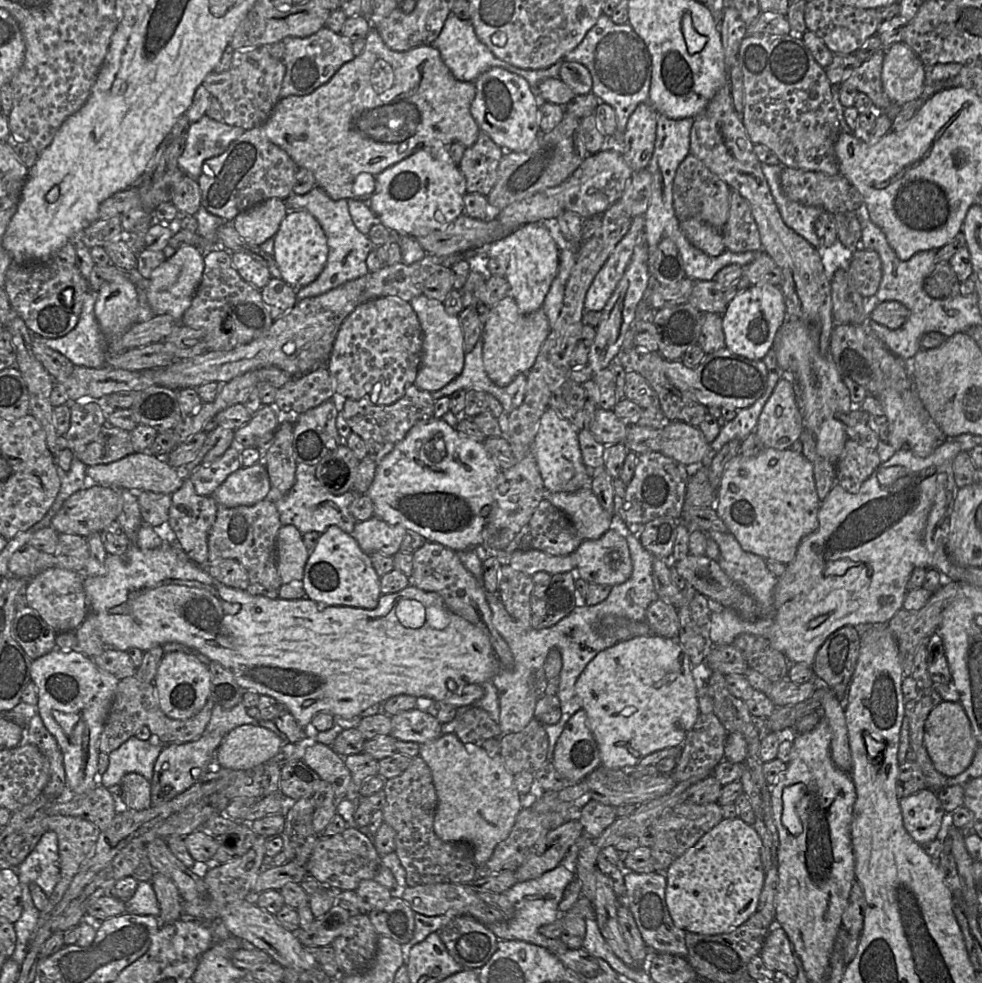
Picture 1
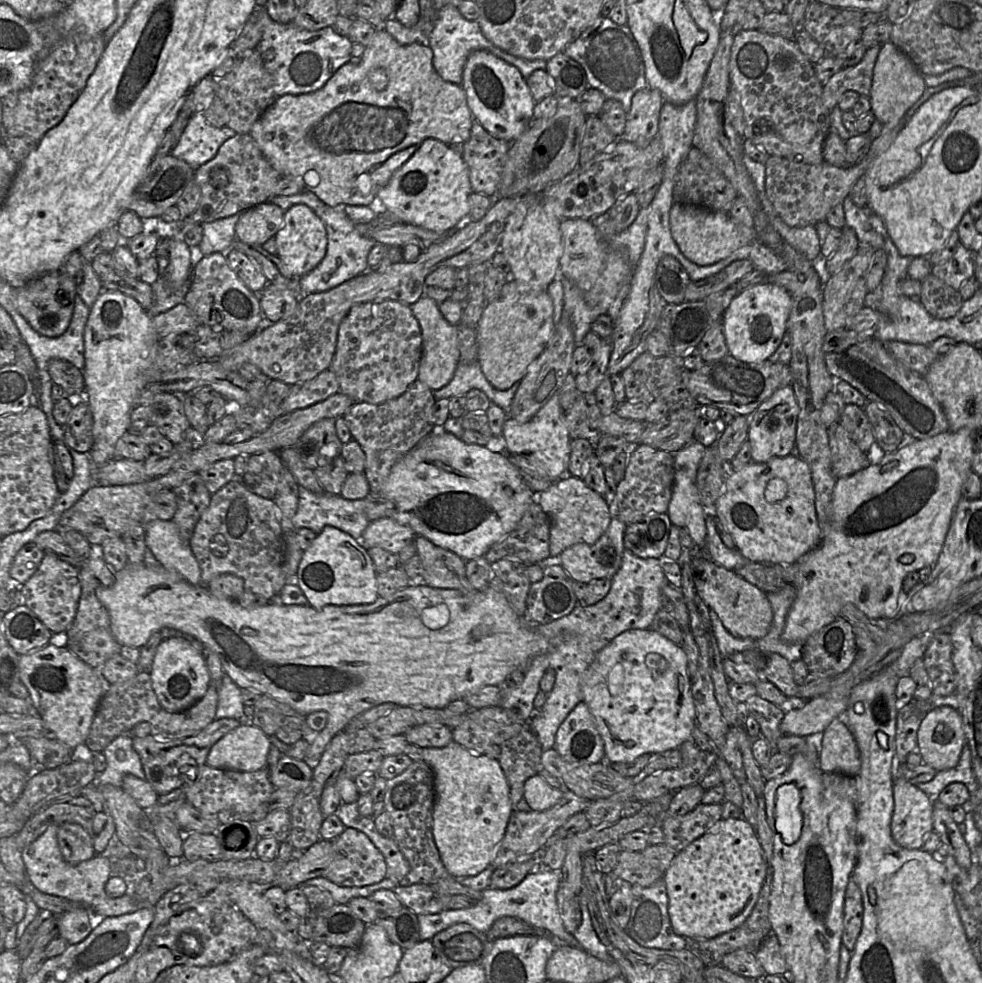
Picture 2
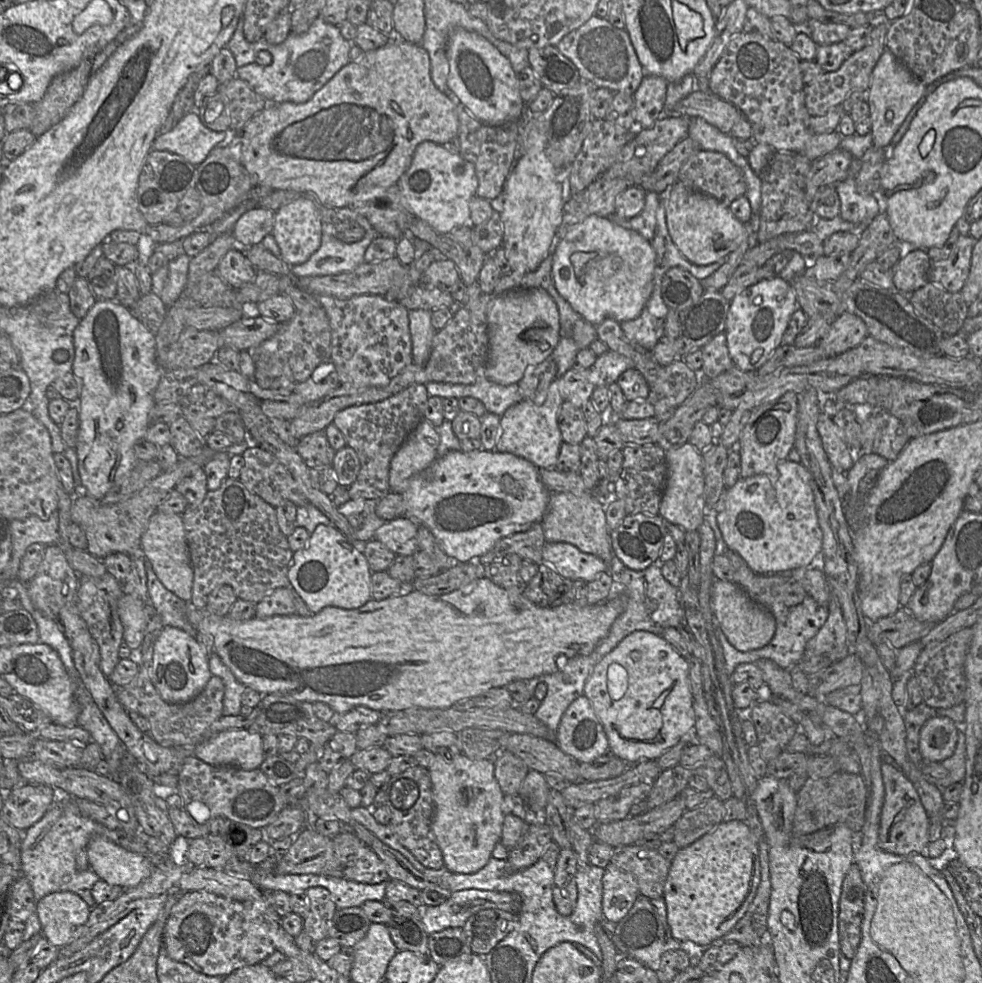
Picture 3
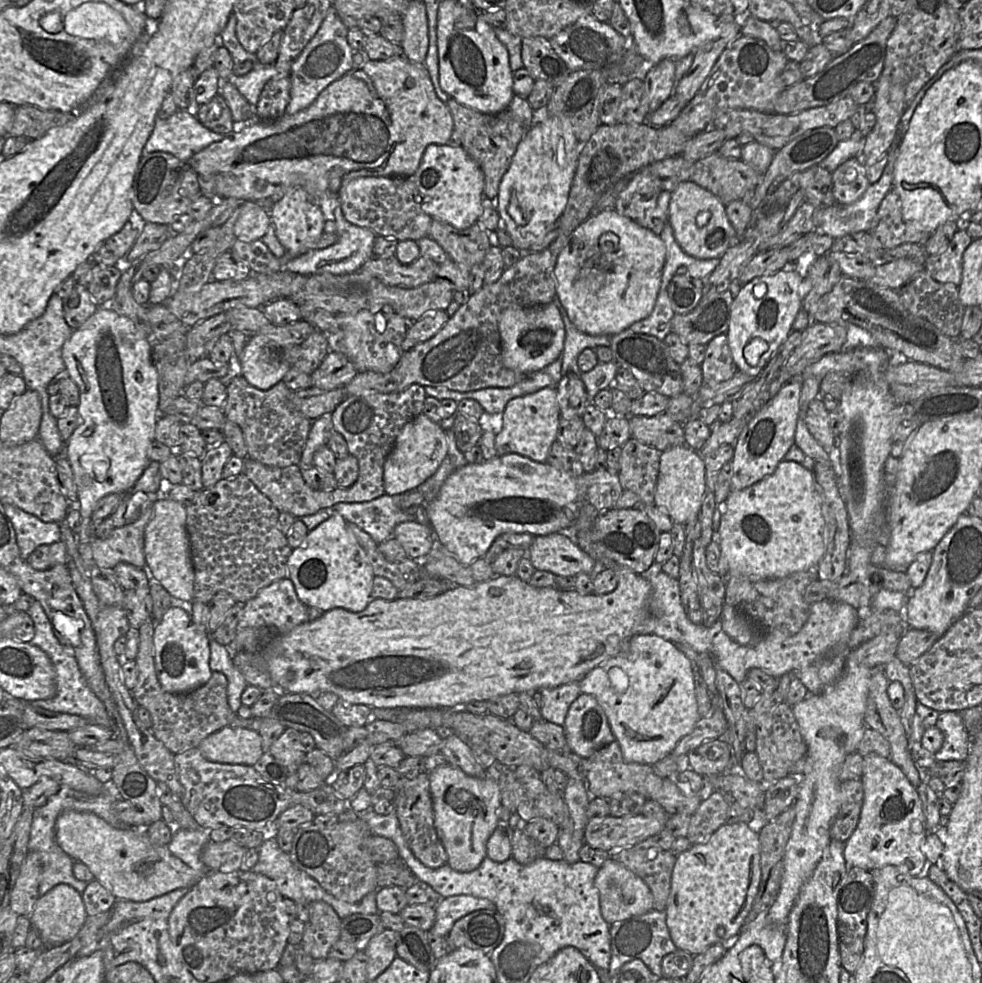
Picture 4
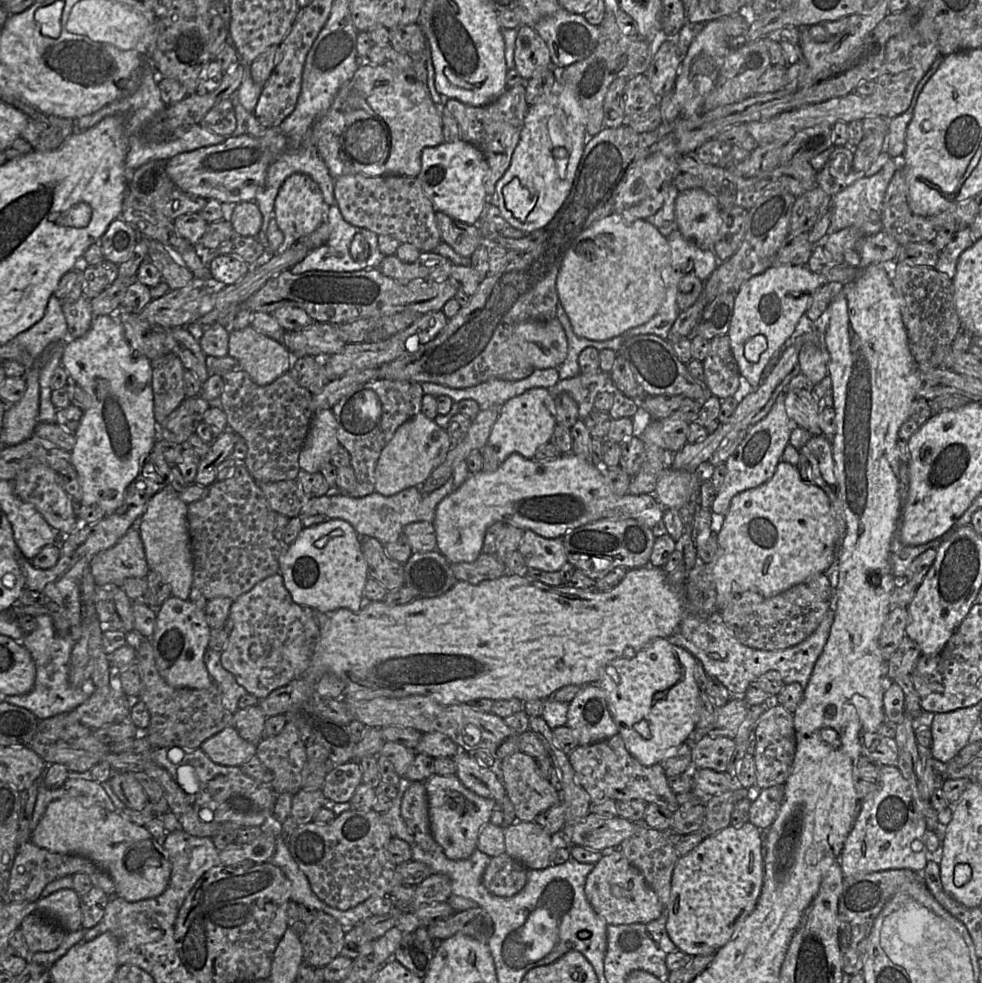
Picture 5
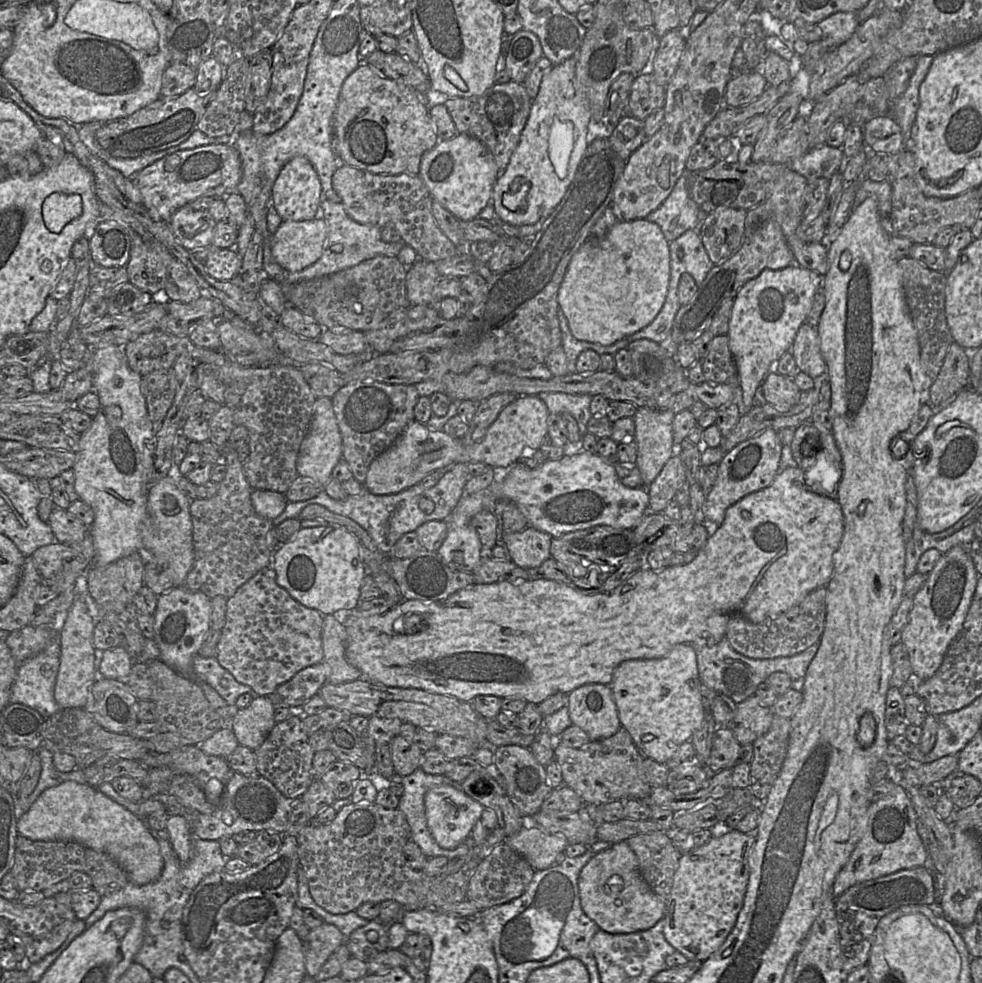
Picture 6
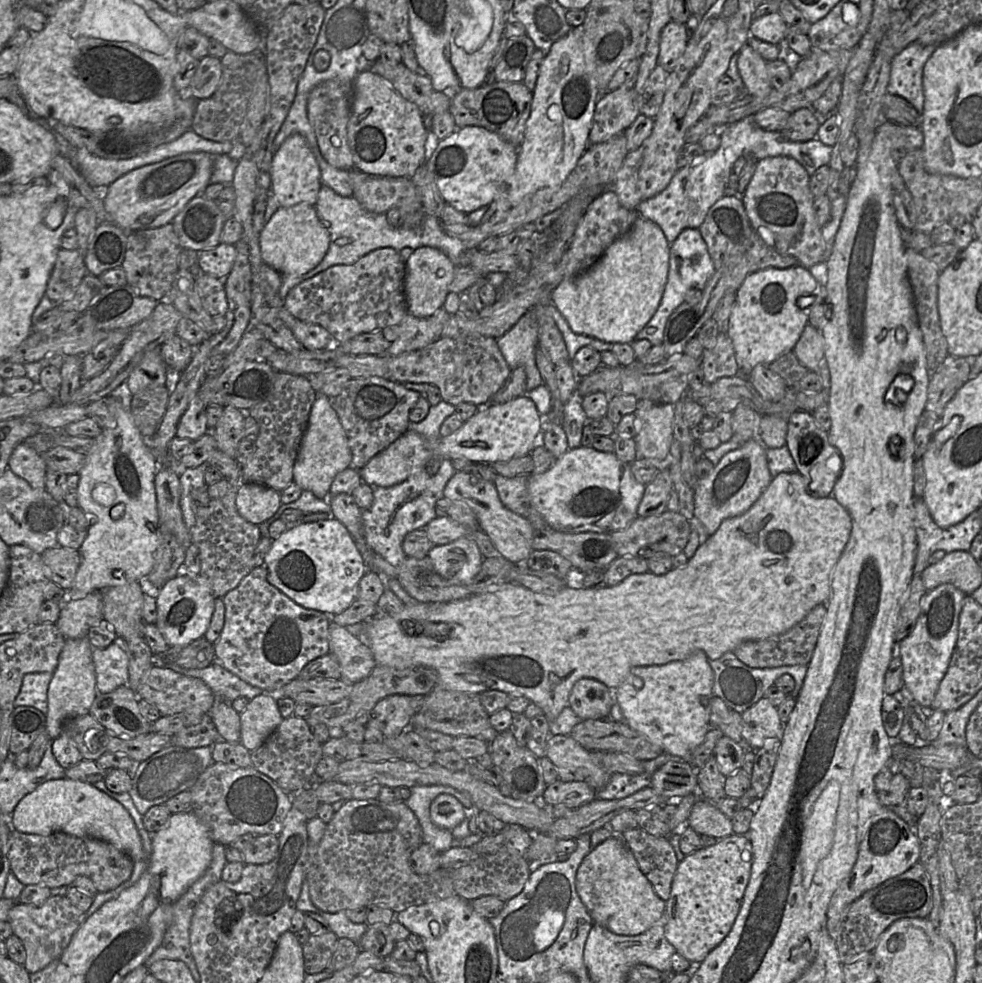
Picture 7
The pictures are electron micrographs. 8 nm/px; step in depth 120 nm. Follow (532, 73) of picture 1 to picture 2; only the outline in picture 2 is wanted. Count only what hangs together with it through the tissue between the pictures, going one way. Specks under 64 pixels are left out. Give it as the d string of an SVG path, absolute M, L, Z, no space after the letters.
M446 5L442 7L435 16L433 30L427 40L427 44L433 51L433 66L439 76L446 82L461 85L463 80L463 69L471 53L477 50L488 51L519 70L526 80L536 69L545 70L546 61L526 60L513 56L490 42L481 32L477 21L466 20L460 13L458 7Z

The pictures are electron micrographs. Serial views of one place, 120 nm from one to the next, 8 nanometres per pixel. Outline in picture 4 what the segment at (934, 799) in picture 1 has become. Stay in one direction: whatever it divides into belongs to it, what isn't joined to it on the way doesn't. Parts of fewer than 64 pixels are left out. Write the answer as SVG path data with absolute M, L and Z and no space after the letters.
M871 753L863 761L863 805L858 825L844 847L848 868L872 871L888 865L905 864L911 876L921 875L922 869L926 869L923 845L928 831L917 789L891 759Z

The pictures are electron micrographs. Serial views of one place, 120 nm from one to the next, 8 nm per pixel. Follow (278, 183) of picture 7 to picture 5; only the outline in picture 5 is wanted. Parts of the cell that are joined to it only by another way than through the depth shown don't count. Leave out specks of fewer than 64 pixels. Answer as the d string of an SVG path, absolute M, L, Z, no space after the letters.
M294 173L281 185L274 205L276 223L285 236L285 245L312 233L322 221L323 195L308 175Z

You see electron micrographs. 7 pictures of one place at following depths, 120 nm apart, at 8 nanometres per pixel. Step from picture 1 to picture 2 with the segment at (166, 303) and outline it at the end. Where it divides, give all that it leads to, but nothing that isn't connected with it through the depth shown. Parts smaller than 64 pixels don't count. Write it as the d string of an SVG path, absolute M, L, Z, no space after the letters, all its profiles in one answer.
M160 218L142 219L144 232L156 232L160 239L169 239L169 265L162 275L172 290L189 284L193 267L190 247L180 239L178 223L165 223Z

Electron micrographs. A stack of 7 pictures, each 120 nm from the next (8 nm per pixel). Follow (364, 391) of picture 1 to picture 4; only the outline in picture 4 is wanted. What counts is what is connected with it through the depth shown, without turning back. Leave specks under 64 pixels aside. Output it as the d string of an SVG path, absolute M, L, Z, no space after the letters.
M378 305L354 315L334 316L338 317L340 328L334 331L321 331L327 336L330 351L345 354L357 372L373 371L384 374L396 366L405 352L402 342L406 336L407 326L406 318L397 314L390 305Z

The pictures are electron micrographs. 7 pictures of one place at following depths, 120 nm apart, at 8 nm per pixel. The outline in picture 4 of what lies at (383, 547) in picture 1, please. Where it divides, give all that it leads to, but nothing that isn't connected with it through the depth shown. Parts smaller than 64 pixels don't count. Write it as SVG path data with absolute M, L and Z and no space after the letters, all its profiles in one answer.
M405 521L394 528L395 537L406 551L407 557L422 560L431 550L433 535L430 526L417 521Z

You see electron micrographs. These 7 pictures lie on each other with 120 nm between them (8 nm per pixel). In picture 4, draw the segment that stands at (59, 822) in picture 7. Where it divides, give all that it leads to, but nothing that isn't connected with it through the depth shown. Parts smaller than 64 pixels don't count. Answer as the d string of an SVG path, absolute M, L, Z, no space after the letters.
M66 811L56 820L58 845L74 861L85 864L94 878L117 900L145 902L176 889L191 889L204 872L193 870L167 847L151 843L147 825L116 829L91 812Z

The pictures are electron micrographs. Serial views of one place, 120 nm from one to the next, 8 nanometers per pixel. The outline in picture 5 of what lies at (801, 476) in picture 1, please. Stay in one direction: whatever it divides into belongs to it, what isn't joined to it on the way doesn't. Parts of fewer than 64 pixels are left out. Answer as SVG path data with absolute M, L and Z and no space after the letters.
M783 461L778 463L774 475L767 482L756 488L745 490L732 498L728 513L725 515L723 527L717 535L717 540L717 558L705 565L706 568L704 572L706 572L708 576L708 581L712 582L714 585L716 591L716 611L721 611L721 613L733 599L746 591L754 591L769 598L790 589L814 574L832 574L832 565L838 558L838 549L840 548L838 525L833 515L829 497L820 487L805 482L801 477L797 465L792 465Z

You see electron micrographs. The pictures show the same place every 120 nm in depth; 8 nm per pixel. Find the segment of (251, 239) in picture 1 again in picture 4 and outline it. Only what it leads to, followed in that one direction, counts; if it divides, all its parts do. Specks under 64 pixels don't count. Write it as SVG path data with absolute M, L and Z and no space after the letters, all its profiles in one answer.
M255 204L247 207L234 225L234 234L245 242L260 240L272 223L269 210Z

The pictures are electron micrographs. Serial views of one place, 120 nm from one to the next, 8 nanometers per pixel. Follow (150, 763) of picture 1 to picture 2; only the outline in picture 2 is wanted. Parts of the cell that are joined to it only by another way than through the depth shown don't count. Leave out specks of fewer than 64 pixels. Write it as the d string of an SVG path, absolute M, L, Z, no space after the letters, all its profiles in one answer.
M132 734L116 737L102 753L106 758L107 766L102 773L97 774L93 782L121 787L126 774L145 779L140 756L133 748Z

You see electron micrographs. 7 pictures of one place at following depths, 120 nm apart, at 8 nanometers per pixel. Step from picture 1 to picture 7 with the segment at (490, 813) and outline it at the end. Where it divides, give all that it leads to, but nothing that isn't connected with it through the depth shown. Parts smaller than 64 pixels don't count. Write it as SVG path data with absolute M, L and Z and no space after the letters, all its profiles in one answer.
M439 794L430 805L431 821L438 827L452 831L468 814L460 801L450 794Z

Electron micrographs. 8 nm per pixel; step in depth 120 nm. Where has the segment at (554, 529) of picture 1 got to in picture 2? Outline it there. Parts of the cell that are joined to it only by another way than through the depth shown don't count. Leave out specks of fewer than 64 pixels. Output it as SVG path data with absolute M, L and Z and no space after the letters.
M537 502L527 509L517 527L491 546L485 559L494 563L511 559L526 566L537 564L550 556L550 518Z

